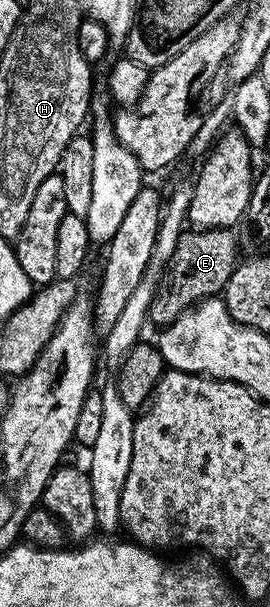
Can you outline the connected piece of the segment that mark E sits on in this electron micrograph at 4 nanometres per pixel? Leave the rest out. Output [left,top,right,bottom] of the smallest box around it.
[148,228,240,325]

